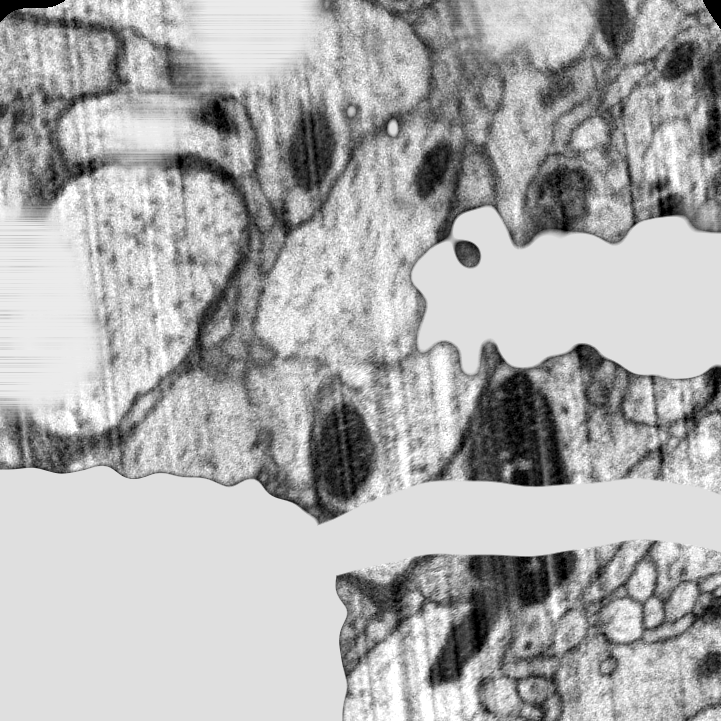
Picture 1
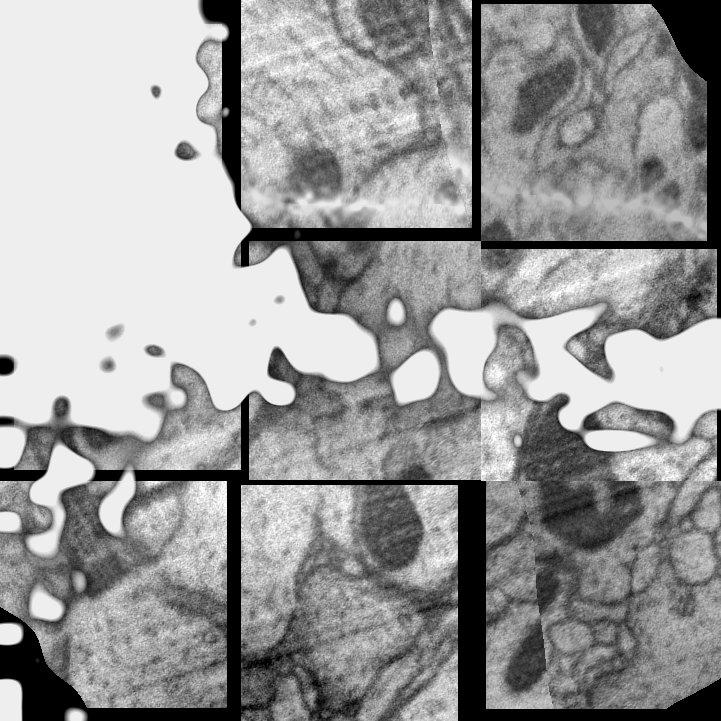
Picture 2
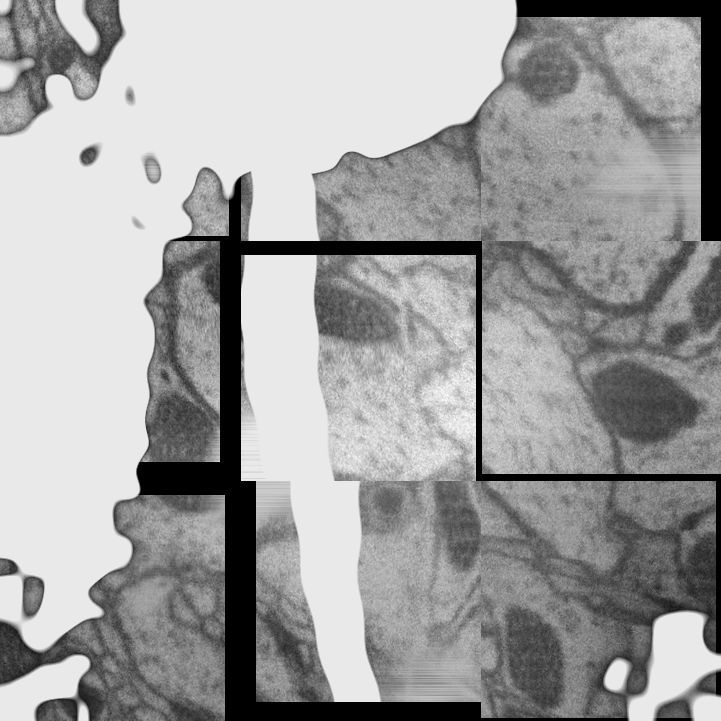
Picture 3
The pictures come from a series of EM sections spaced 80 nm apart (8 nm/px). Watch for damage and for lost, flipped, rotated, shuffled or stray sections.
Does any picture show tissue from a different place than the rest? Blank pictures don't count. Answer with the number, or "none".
none

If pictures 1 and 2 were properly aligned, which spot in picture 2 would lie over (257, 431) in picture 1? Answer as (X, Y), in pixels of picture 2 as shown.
(300, 506)

